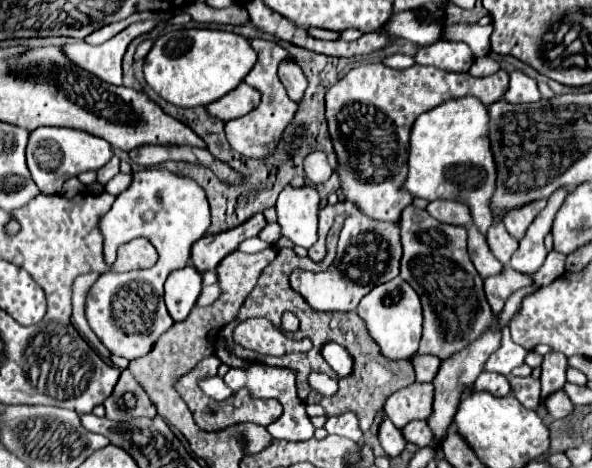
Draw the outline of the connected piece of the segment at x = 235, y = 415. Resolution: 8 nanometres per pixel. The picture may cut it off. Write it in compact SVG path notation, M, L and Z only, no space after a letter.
M221 339L217 341L215 353L217 356L211 355L209 358L203 359L194 370L189 372L189 375L183 375L183 377L179 379L179 383L175 385L177 393L183 397L183 401L185 401L187 407L191 409L191 413L193 413L193 417L195 417L195 423L197 423L201 429L205 429L205 431L219 431L219 429L225 429L225 427L229 427L229 425L245 423L245 421L257 423L257 425L263 425L263 427L267 427L269 423L277 421L277 419L281 417L281 413L283 413L283 407L281 407L281 403L279 403L277 399L255 399L255 397L251 397L249 389L239 389L233 397L229 397L227 401L221 401L221 403L219 403L219 401L213 401L211 397L207 397L207 395L199 389L199 385L197 385L198 379L217 375L221 361L230 367L241 369L248 368L250 364L247 360L234 356L231 351L229 351L229 347L225 345L225 341L221 341Z

